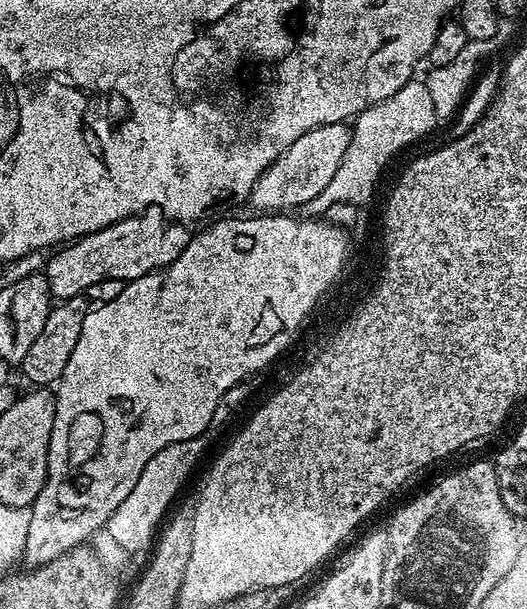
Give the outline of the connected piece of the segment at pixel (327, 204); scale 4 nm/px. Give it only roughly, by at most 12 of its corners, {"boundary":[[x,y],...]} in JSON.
{"boundary":[[408,81],[353,120],[336,175],[304,206],[361,206],[386,165],[438,120],[425,82]]}

